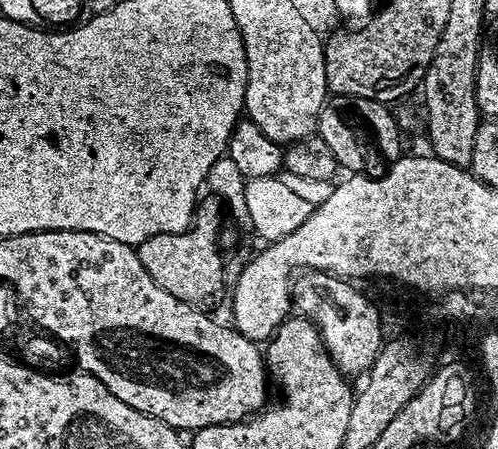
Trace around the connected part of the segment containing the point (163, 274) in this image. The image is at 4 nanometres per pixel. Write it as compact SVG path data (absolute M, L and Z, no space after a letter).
M207 192L200 197L196 208L195 216L190 226L180 234L158 234L149 236L138 246L137 253L145 272L169 296L177 296L190 306L200 308L211 308L219 302L219 297L225 294L223 282L223 259L224 255L219 254L219 229L223 226L225 218L225 206L219 195Z

